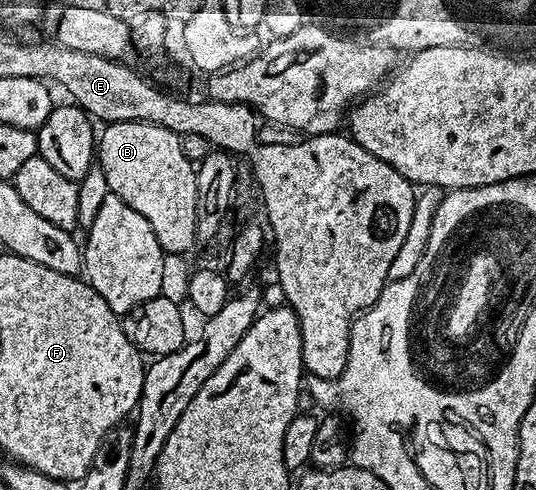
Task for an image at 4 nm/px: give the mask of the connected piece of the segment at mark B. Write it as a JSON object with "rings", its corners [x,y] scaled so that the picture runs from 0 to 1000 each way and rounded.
{"rings":[[[209,251],[188,261],[179,284],[179,333],[190,341],[200,363],[203,396],[224,402],[291,476],[291,492],[304,514],[345,522],[349,510],[369,488],[369,445],[366,443],[366,361],[364,335],[354,335],[347,308],[340,302],[341,286],[313,263],[282,251]]]}

